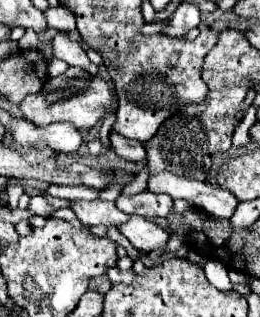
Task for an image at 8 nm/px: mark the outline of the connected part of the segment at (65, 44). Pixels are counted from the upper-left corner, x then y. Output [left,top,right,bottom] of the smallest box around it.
[52,33,96,75]

